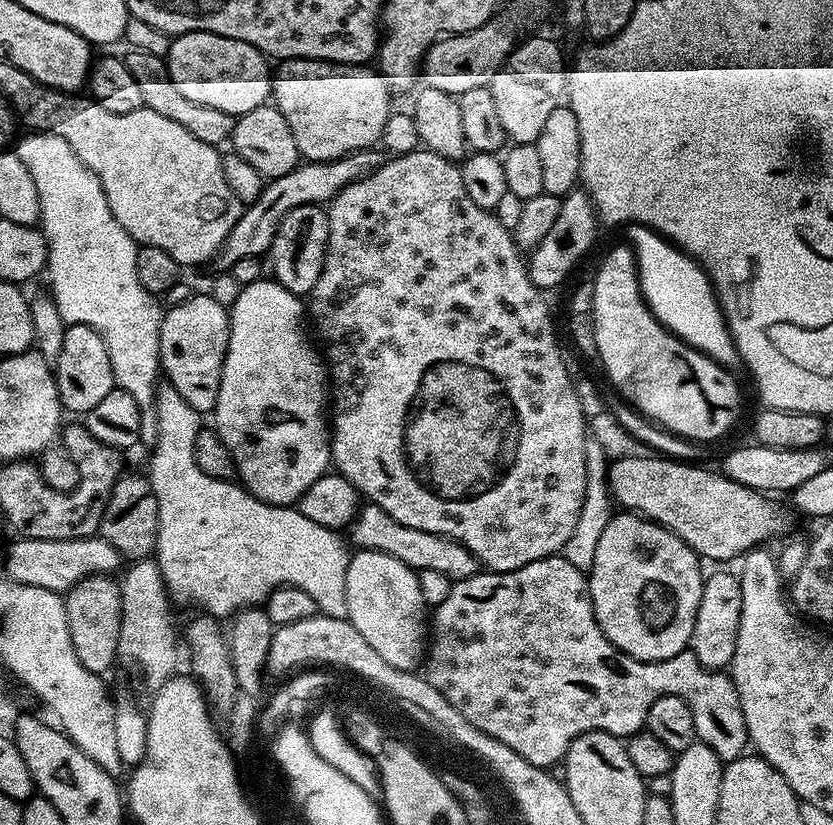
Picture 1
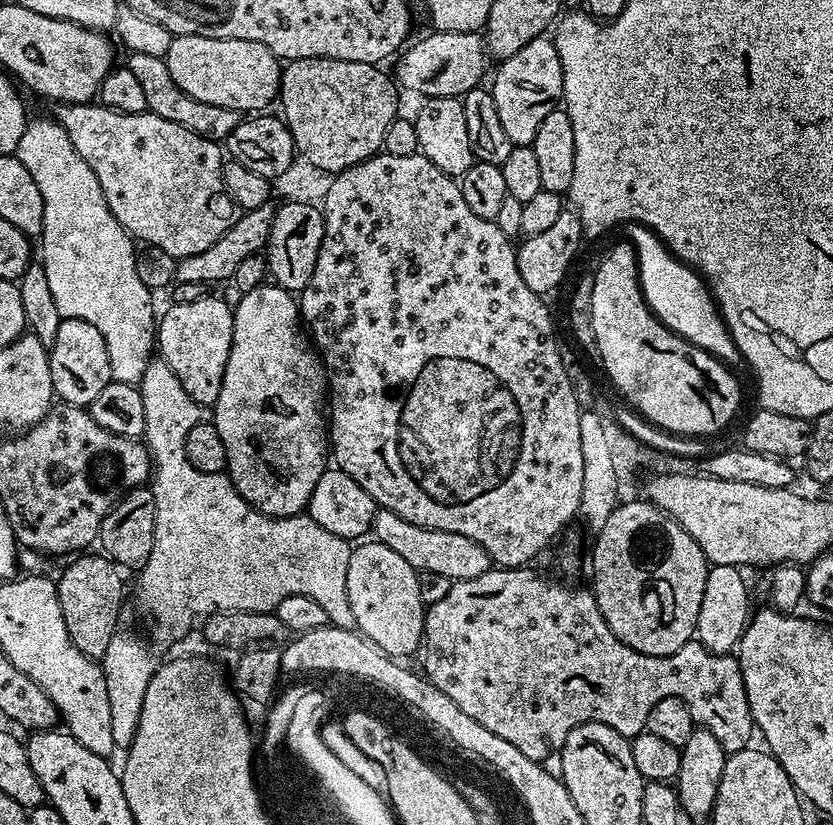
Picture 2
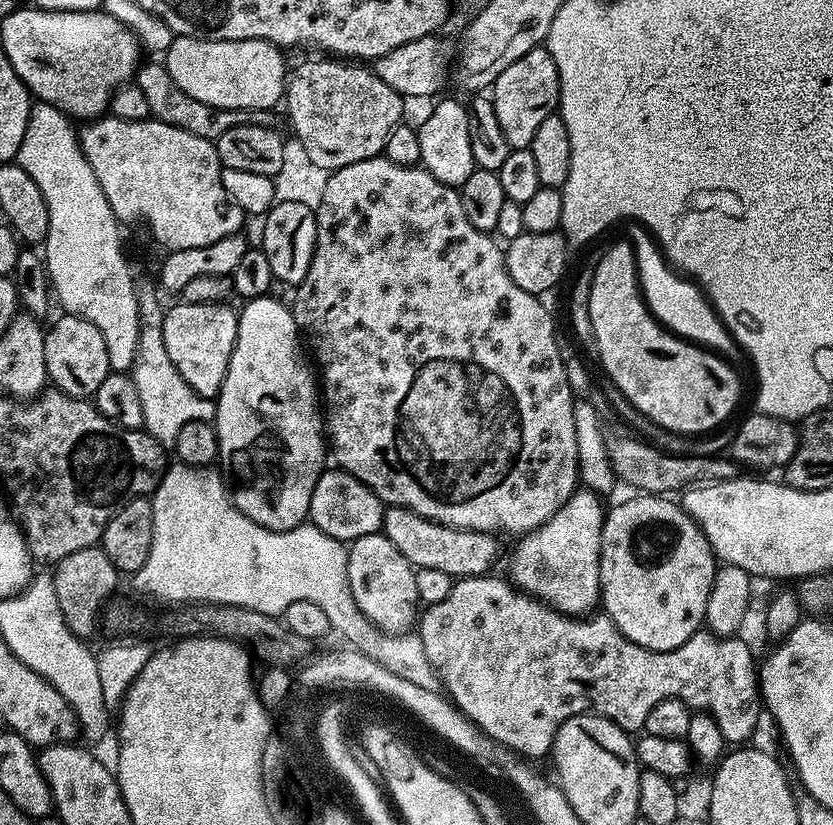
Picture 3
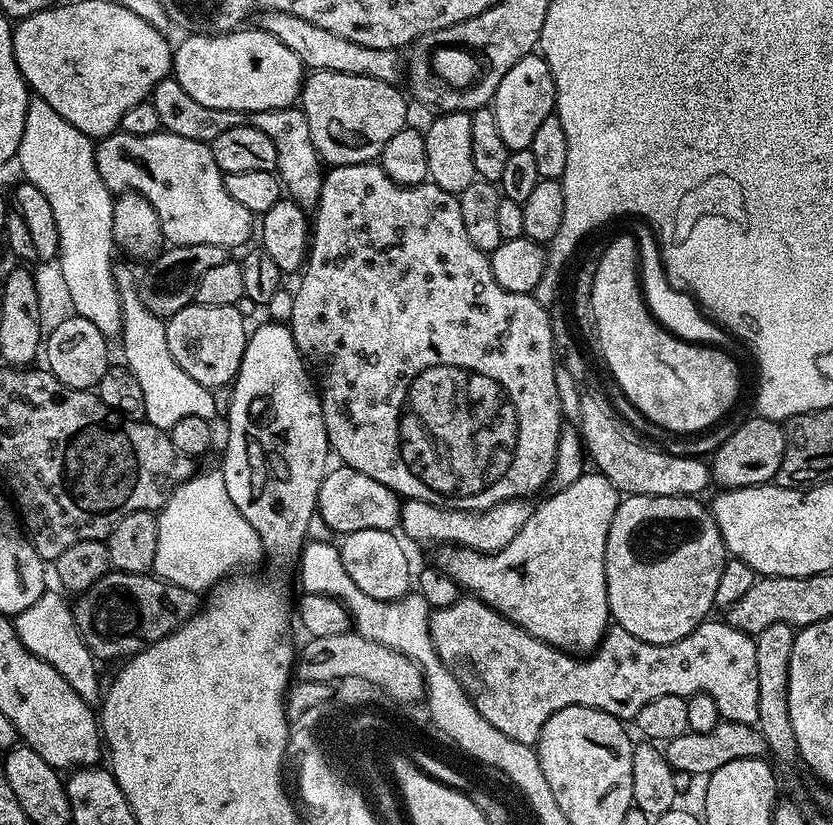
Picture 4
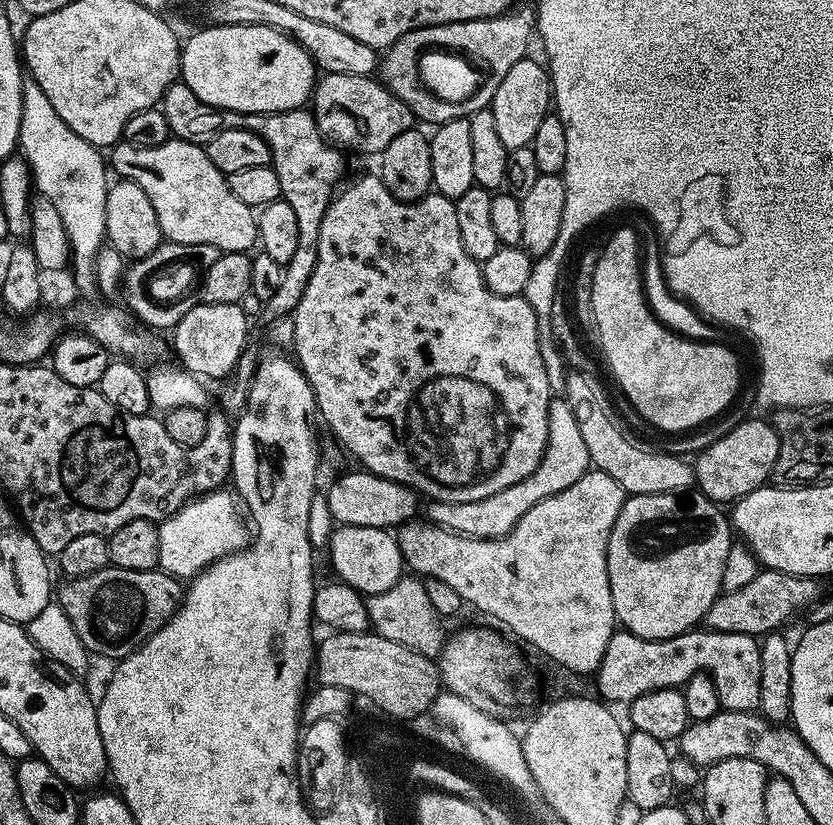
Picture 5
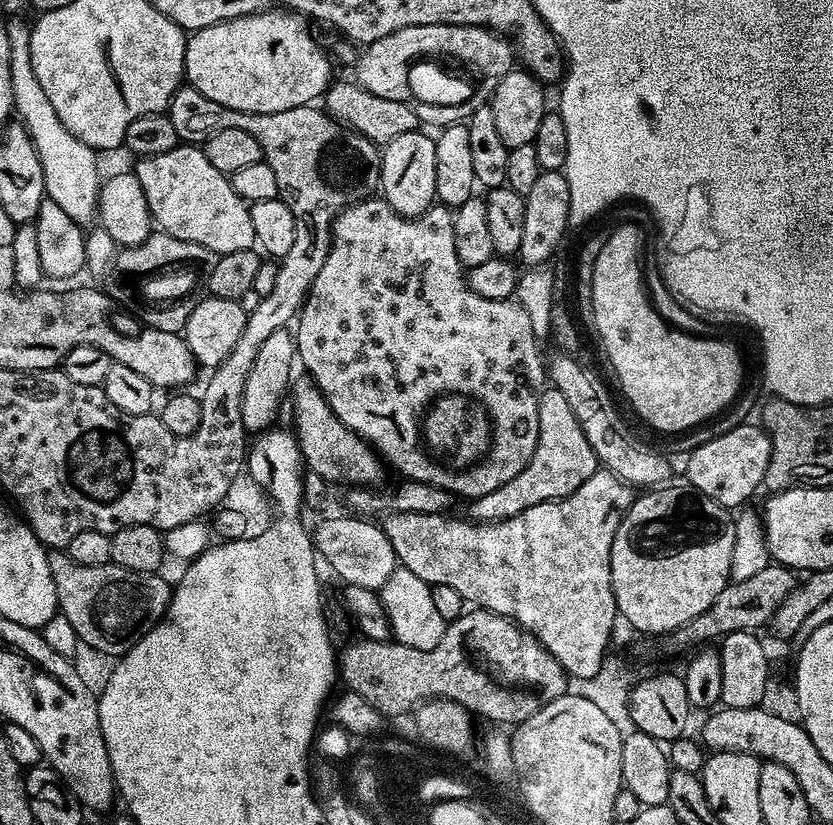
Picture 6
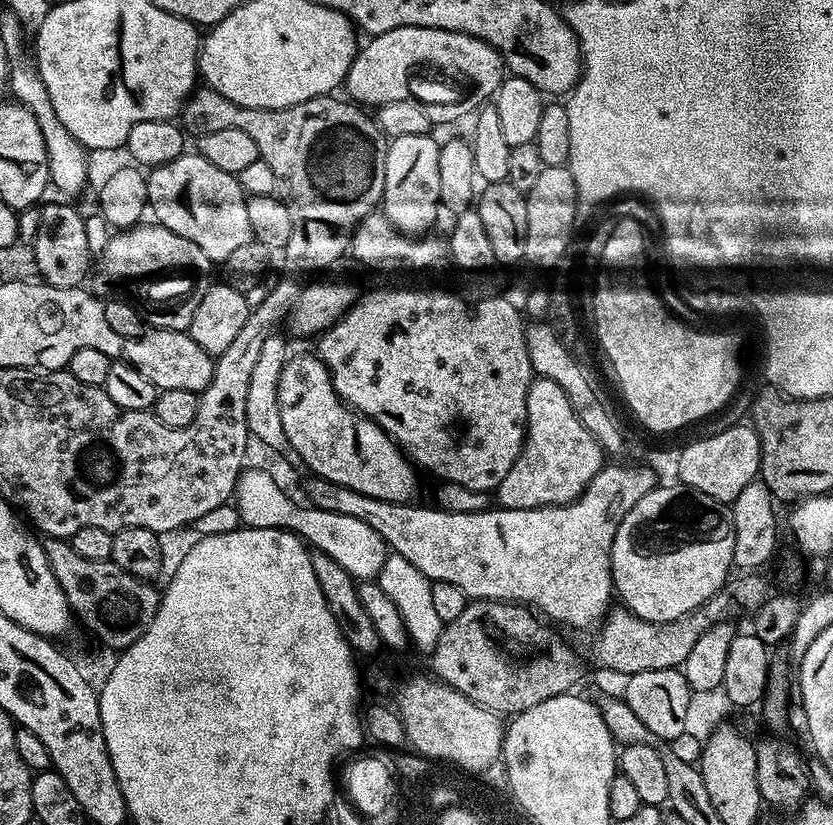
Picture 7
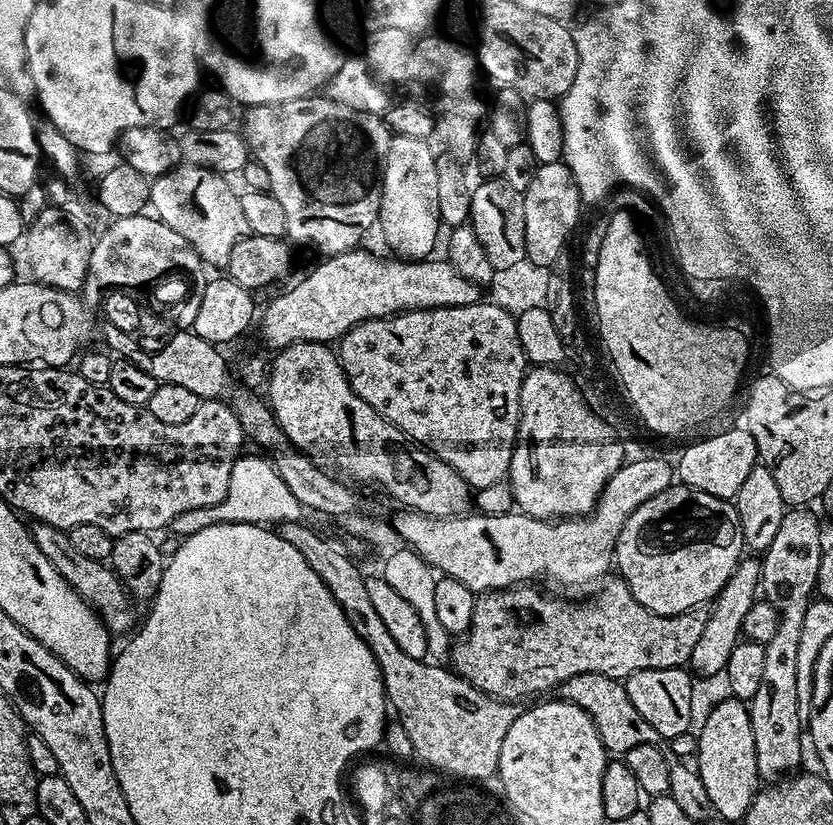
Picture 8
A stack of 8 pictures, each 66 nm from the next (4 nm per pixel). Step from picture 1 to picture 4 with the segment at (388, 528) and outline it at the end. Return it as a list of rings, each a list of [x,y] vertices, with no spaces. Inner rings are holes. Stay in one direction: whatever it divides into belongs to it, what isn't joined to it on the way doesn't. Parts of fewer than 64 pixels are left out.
[[[527,499],[507,500],[487,508],[485,512],[463,512],[439,508],[430,502],[404,500],[400,505],[399,531],[404,531],[416,544],[455,546],[475,552],[497,552],[514,542],[518,530],[526,526],[530,504]]]

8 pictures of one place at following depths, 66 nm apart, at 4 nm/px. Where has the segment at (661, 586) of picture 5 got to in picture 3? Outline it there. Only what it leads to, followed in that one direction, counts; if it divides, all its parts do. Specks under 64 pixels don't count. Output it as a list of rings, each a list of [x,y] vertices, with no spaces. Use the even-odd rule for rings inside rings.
[[[636,494],[633,500],[624,500],[607,509],[604,525],[602,526],[602,542],[600,543],[600,604],[603,611],[614,622],[617,630],[630,642],[642,646],[646,650],[674,650],[682,646],[694,633],[701,631],[706,614],[706,598],[710,598],[710,586],[714,586],[714,574],[718,567],[716,555],[712,552],[710,542],[705,538],[704,532],[696,525],[695,520],[684,511],[675,499],[664,494]]]

